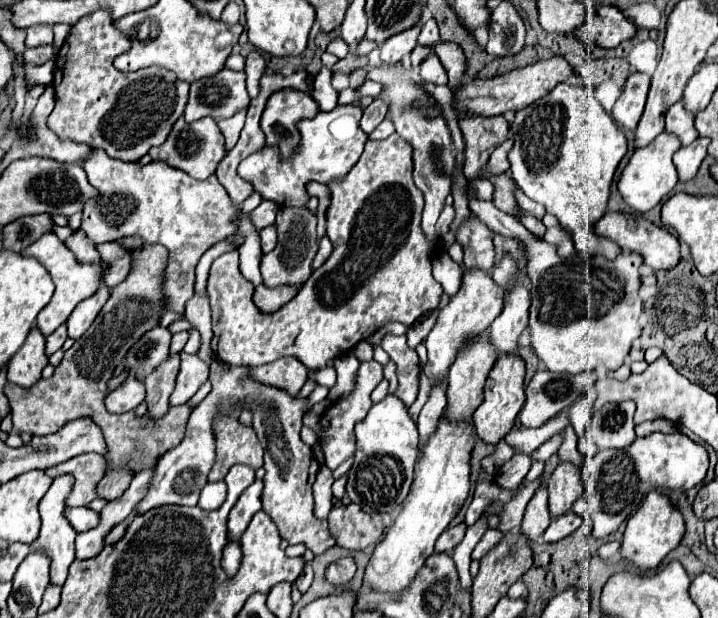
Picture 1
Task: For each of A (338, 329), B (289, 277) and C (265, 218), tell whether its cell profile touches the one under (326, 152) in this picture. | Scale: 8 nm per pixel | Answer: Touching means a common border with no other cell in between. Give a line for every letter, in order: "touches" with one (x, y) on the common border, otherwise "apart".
A: touches (352, 166)
B: touches (292, 206)
C: touches (274, 201)

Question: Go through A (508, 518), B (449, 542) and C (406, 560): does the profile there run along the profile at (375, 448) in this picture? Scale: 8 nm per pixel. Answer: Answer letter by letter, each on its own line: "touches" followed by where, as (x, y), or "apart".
A: apart
B: apart
C: touches (412, 481)

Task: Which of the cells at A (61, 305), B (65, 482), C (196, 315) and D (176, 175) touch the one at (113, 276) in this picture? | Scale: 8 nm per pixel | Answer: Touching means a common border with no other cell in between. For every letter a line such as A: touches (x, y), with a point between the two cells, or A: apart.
A: touches (102, 271)
B: apart
C: apart
D: touches (104, 242)

